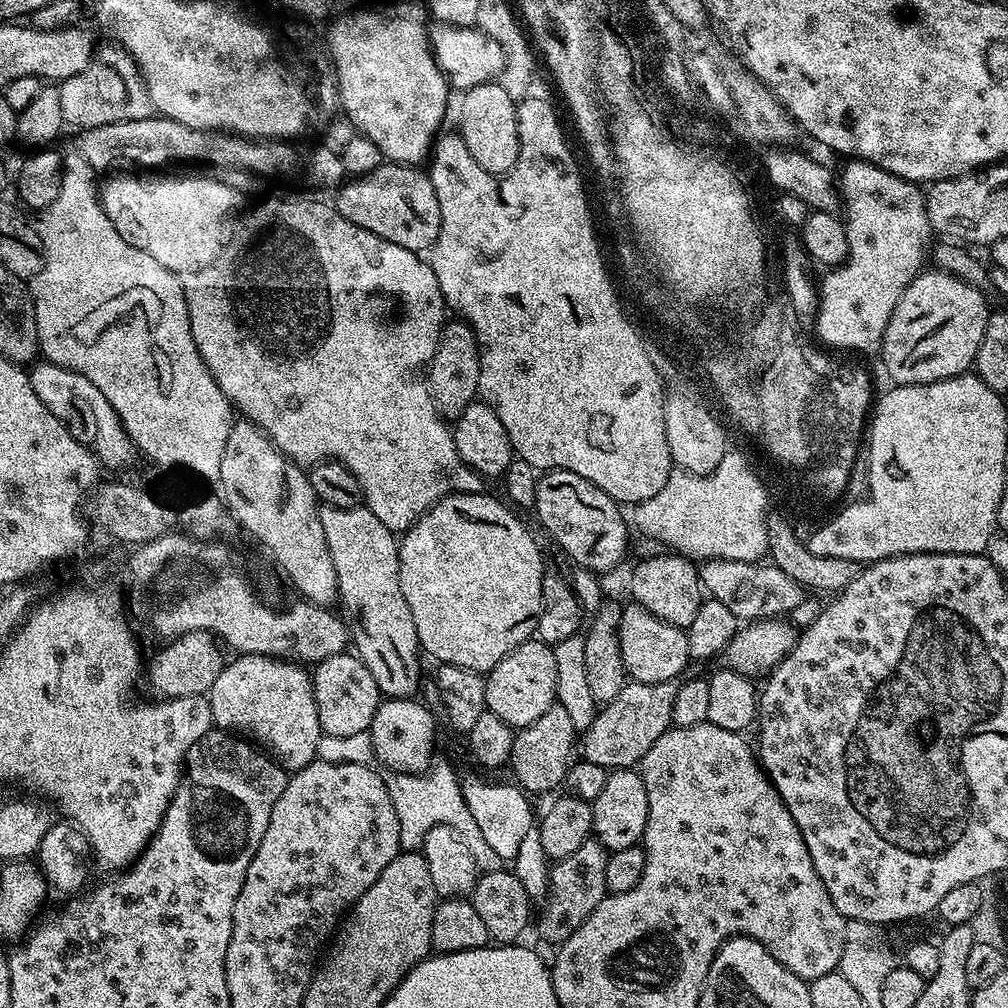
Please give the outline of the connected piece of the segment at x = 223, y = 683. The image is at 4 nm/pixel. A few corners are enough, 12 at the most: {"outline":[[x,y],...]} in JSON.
{"outline":[[240,654],[206,693],[213,725],[285,769],[322,733],[309,669]]}

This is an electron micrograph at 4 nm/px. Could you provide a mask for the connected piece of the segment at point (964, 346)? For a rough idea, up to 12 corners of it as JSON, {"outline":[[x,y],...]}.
{"outline":[[928,271],[906,286],[878,349],[897,385],[975,365],[981,289]]}

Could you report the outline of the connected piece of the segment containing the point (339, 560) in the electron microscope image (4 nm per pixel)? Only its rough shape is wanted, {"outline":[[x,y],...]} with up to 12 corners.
{"outline":[[366,506],[321,507],[355,655],[385,697],[420,688],[400,546]]}

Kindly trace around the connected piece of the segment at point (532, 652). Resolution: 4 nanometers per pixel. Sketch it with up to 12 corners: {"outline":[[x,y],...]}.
{"outline":[[522,642],[487,672],[486,709],[514,730],[556,703],[553,645]]}

